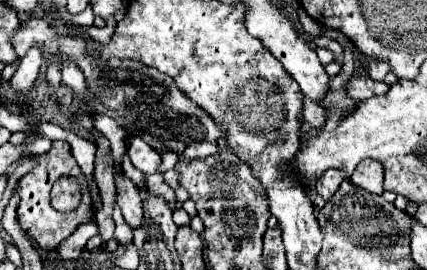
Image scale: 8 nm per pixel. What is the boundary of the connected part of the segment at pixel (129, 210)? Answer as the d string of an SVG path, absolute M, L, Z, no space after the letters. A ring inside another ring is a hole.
M113 164L113 178L115 178L115 188L117 188L117 204L123 212L123 218L131 228L137 228L143 216L139 190L119 164Z

